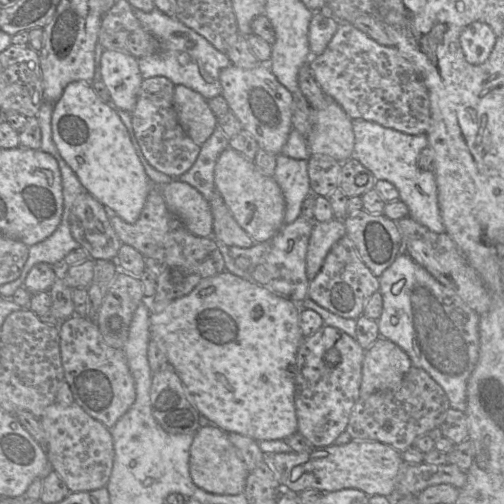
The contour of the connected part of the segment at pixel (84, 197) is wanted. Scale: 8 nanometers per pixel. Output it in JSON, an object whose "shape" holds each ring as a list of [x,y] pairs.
{"shape":[[[89,192],[79,194],[69,216],[73,238],[92,259],[112,260],[121,248],[105,207]]]}

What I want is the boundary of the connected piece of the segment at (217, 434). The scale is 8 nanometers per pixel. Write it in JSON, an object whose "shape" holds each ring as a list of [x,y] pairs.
{"shape":[[[218,426],[200,427],[190,447],[189,469],[194,483],[201,489],[220,495],[237,495],[244,492],[249,474],[228,433]]]}

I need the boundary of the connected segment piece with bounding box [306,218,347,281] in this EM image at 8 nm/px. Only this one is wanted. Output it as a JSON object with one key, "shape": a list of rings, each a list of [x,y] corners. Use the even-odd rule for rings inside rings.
{"shape":[[[333,218],[326,222],[314,222],[306,255],[306,274],[309,281],[320,271],[332,246],[346,234],[343,220]]]}

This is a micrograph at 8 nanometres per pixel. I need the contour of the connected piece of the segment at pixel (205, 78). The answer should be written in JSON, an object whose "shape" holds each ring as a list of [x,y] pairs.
{"shape":[[[157,8],[149,13],[134,9],[134,14],[143,28],[160,42],[160,50],[157,53],[138,59],[143,79],[155,76],[166,77],[175,85],[184,85],[198,92],[206,100],[221,95],[220,72],[232,65],[225,53],[218,51],[207,39],[175,17],[170,17]]]}

